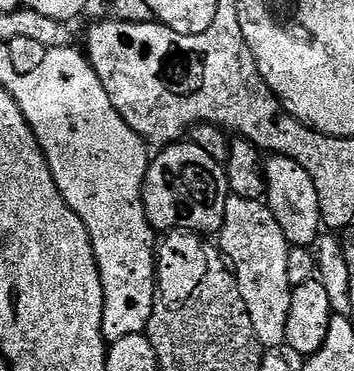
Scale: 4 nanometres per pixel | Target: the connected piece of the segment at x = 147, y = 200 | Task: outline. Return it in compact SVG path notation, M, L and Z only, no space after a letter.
M176 142L166 145L159 157L152 159L147 165L147 177L143 180L143 205L151 227L166 234L176 230L180 232L198 232L204 237L214 237L221 230L225 202L229 195L227 173L224 165L219 164L199 144L183 144Z

